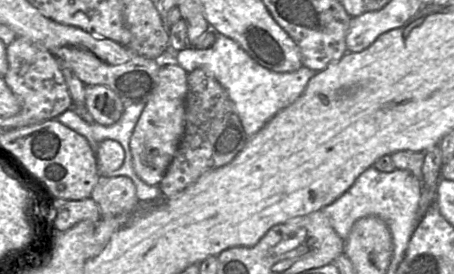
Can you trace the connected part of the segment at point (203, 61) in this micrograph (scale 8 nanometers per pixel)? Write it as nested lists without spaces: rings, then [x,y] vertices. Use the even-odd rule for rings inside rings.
[[[216,33],[214,44],[205,49],[187,47],[173,54],[173,60],[190,73],[196,68],[210,72],[233,102],[248,137],[257,133],[279,111],[295,102],[316,72],[305,66],[293,72],[277,73],[258,64],[236,41]]]

